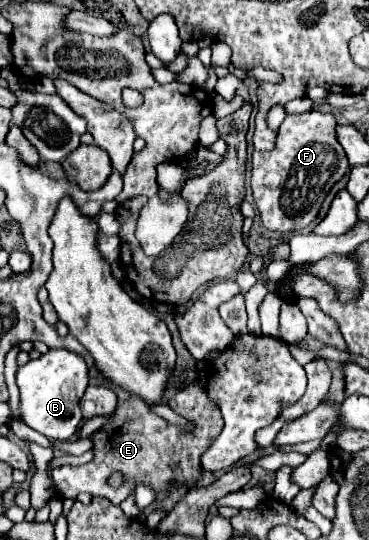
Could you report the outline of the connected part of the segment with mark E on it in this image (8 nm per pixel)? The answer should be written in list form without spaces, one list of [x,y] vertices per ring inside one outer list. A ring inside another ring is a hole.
[[[194,383],[180,391],[168,403],[176,415],[194,423],[192,431],[182,431],[178,425],[168,423],[166,419],[148,411],[148,405],[132,395],[128,401],[122,401],[116,409],[116,415],[92,435],[94,441],[94,461],[80,467],[58,467],[54,469],[54,483],[56,491],[64,499],[74,499],[78,493],[90,493],[98,497],[106,497],[112,503],[120,505],[132,485],[152,485],[156,489],[156,497],[160,499],[164,491],[174,485],[182,483],[186,487],[194,487],[194,481],[200,479],[200,455],[208,449],[212,437],[220,433],[222,419],[220,409],[208,399],[200,383]],[[112,473],[120,473],[124,483],[120,487],[112,487],[108,483]]]

